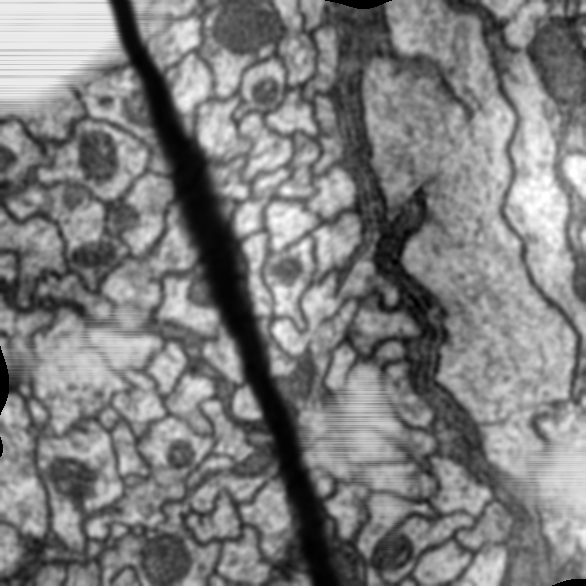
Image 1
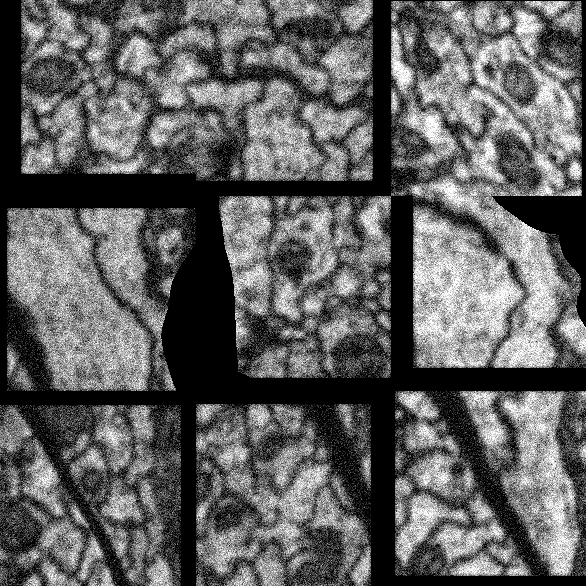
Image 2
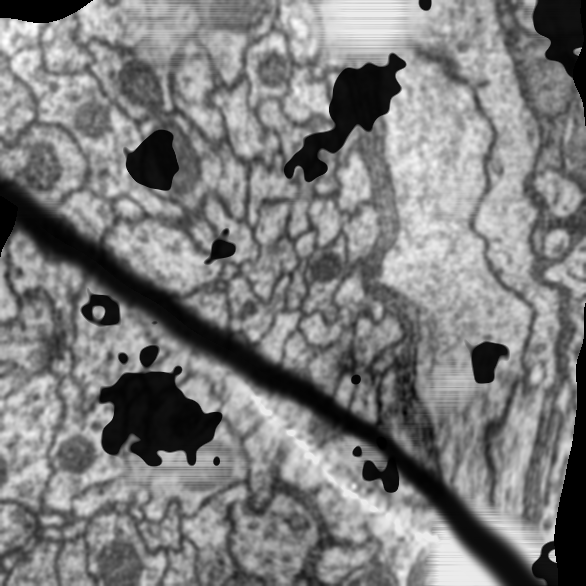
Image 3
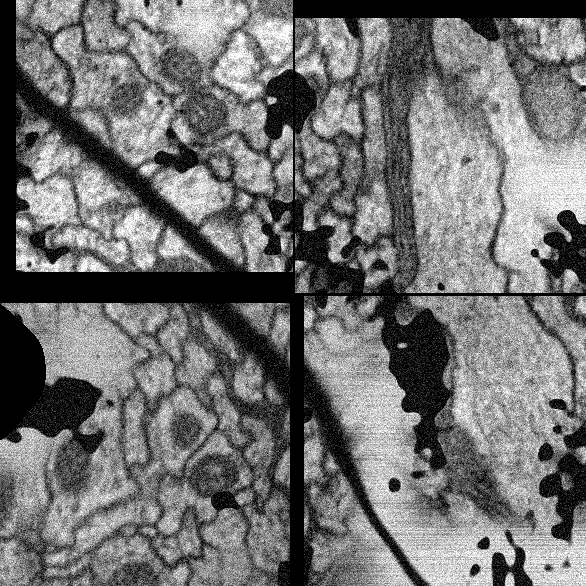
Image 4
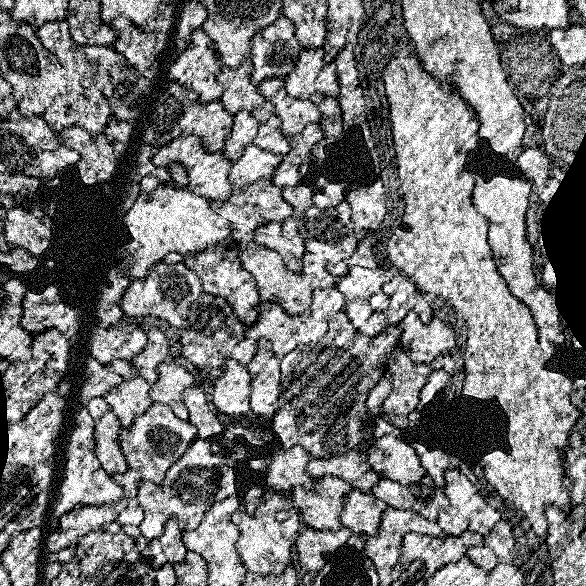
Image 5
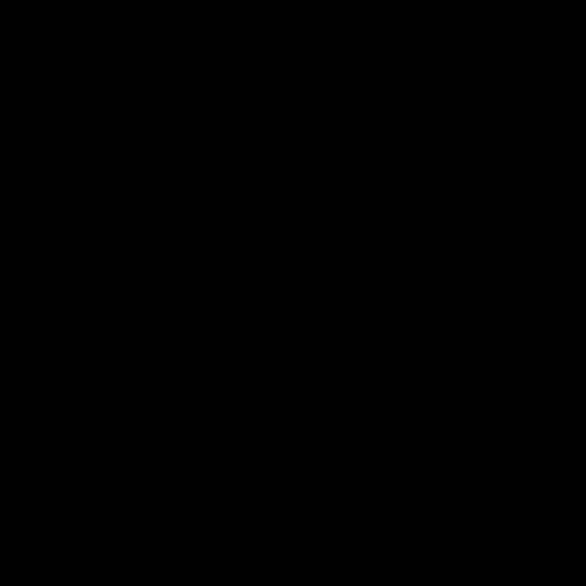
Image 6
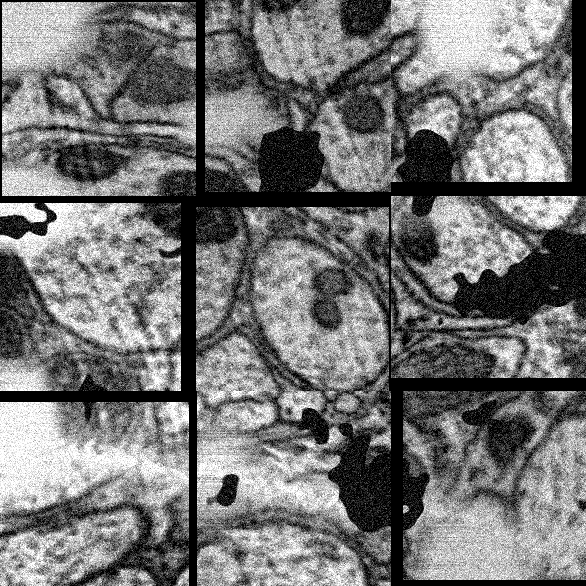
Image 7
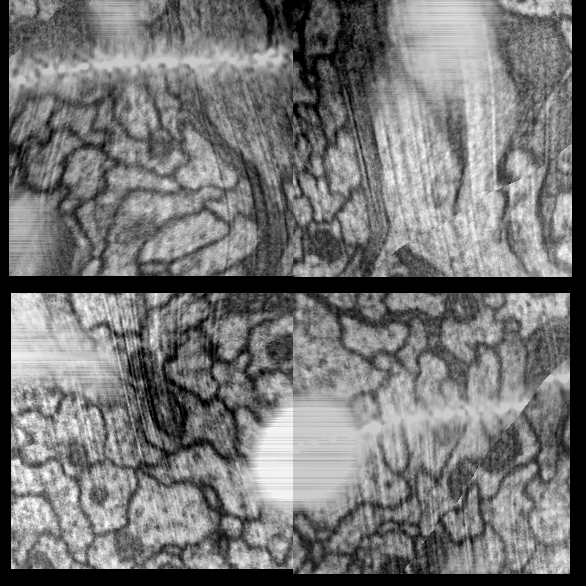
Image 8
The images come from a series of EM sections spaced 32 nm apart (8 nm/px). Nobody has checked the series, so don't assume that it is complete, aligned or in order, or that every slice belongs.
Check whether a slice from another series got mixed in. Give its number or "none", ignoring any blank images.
7

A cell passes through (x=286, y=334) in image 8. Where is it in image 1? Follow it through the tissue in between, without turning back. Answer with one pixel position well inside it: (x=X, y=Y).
(x=265, y=86)

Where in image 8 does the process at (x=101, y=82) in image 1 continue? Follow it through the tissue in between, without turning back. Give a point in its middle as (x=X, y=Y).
(x=124, y=444)

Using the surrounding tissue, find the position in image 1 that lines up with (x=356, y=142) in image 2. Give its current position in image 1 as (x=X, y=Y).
(x=161, y=371)

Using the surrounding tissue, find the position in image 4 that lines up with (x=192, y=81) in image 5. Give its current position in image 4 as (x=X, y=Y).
(x=232, y=82)

